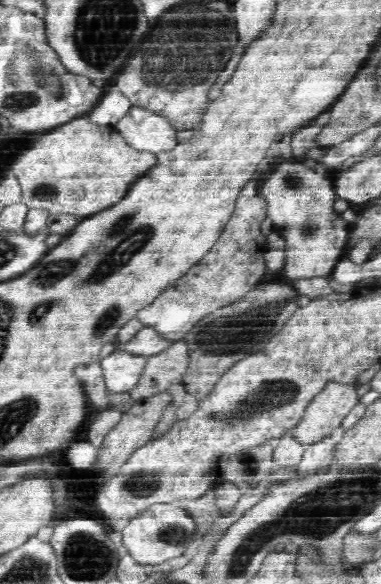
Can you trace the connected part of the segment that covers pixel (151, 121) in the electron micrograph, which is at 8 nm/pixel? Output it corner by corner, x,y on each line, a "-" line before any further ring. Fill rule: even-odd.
132,106
117,122
117,129
135,149
149,149
151,153
175,147
175,131
159,113

